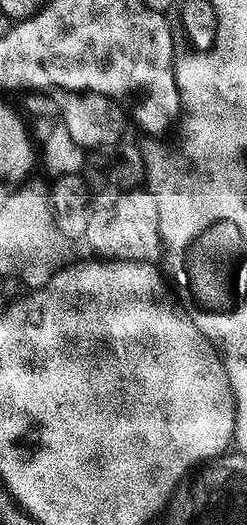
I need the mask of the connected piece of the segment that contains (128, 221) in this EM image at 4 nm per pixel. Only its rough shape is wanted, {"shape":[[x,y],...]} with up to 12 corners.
{"shape":[[149,189],[96,206],[85,236],[100,260],[158,264]]}

